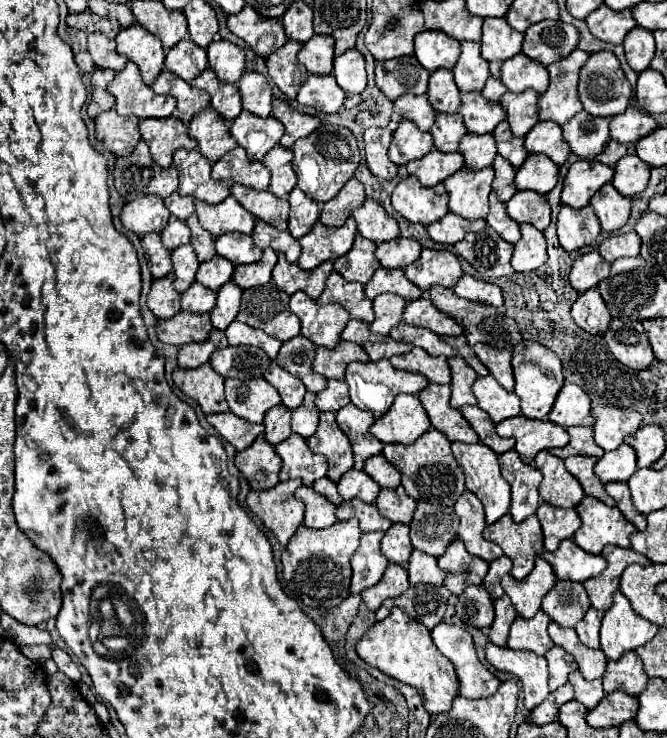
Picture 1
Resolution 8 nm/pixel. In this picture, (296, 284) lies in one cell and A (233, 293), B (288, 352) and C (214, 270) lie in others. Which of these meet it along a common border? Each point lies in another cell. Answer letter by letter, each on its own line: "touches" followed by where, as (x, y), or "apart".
A: apart
B: apart
C: apart

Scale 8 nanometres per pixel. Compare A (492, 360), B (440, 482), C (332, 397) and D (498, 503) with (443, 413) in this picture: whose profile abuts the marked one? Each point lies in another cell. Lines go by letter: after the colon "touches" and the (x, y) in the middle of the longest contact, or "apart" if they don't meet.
A: apart
B: touches (442, 433)
C: apart
D: touches (465, 442)

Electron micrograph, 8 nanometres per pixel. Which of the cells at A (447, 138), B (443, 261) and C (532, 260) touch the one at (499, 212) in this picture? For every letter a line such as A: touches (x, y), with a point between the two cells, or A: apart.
A: apart
B: apart
C: touches (520, 233)

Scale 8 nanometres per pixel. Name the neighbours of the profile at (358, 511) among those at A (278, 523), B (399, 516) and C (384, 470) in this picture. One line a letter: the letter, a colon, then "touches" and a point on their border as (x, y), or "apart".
A: apart
B: touches (382, 514)
C: apart

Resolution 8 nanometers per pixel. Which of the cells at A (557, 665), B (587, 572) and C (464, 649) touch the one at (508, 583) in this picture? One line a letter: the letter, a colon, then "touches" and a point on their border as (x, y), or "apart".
A: apart
B: touches (550, 565)
C: apart

